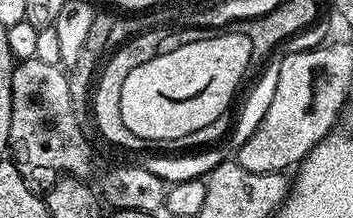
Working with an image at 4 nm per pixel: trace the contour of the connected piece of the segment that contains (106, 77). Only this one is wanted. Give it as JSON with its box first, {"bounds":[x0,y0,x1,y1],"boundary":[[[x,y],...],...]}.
{"bounds":[91,30,209,153],"boundary":[[[160,30],[145,31],[139,35],[126,40],[121,46],[112,52],[113,55],[104,60],[103,66],[100,68],[99,74],[95,79],[95,86],[91,92],[91,123],[101,130],[101,135],[109,143],[114,143],[117,147],[126,147],[129,151],[141,151],[140,153],[149,153],[156,150],[161,153],[189,153],[194,149],[204,148],[205,145],[201,139],[209,141],[209,135],[205,135],[205,131],[199,128],[201,135],[197,135],[194,131],[187,131],[189,139],[183,137],[175,137],[174,139],[154,140],[144,139],[135,133],[131,133],[127,129],[127,125],[123,125],[121,120],[121,94],[123,93],[123,81],[127,81],[127,73],[131,73],[131,69],[139,69],[139,65],[143,65],[147,61],[151,61],[159,53],[159,41],[162,32]]]}

